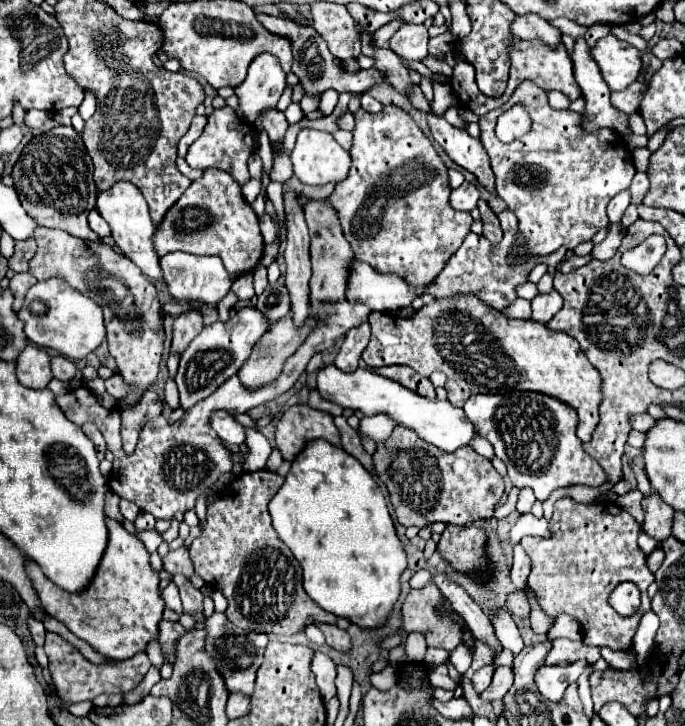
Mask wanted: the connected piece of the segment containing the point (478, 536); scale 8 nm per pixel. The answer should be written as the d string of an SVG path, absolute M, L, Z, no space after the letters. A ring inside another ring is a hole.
M448 524L440 536L438 552L460 572L482 572L488 568L484 542L486 534L480 528Z

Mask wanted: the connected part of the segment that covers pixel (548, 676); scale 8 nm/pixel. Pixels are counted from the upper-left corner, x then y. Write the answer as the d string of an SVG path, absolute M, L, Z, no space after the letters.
M576 660L572 666L540 666L536 672L536 686L548 700L560 700L564 688L578 680L578 676L588 666L586 660Z

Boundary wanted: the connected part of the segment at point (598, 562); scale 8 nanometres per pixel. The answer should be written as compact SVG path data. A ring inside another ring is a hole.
M564 496L556 500L550 520L550 538L524 536L520 546L532 560L528 588L536 592L538 604L552 620L558 614L568 614L582 626L582 642L594 646L608 646L612 650L628 650L638 628L640 616L650 610L648 586L654 574L646 566L646 554L640 550L636 538L640 524L632 516L610 516L610 504L598 500L594 504L578 504ZM594 520L594 526L592 526ZM594 528L594 538L592 538ZM622 582L634 582L642 592L642 604L634 616L618 616L610 604L610 590Z

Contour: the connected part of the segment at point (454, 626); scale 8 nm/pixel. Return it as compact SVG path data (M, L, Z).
M428 582L426 588L410 590L402 604L404 626L424 632L430 648L452 652L462 642L464 630L452 612L440 614L442 608L444 596L434 582Z

